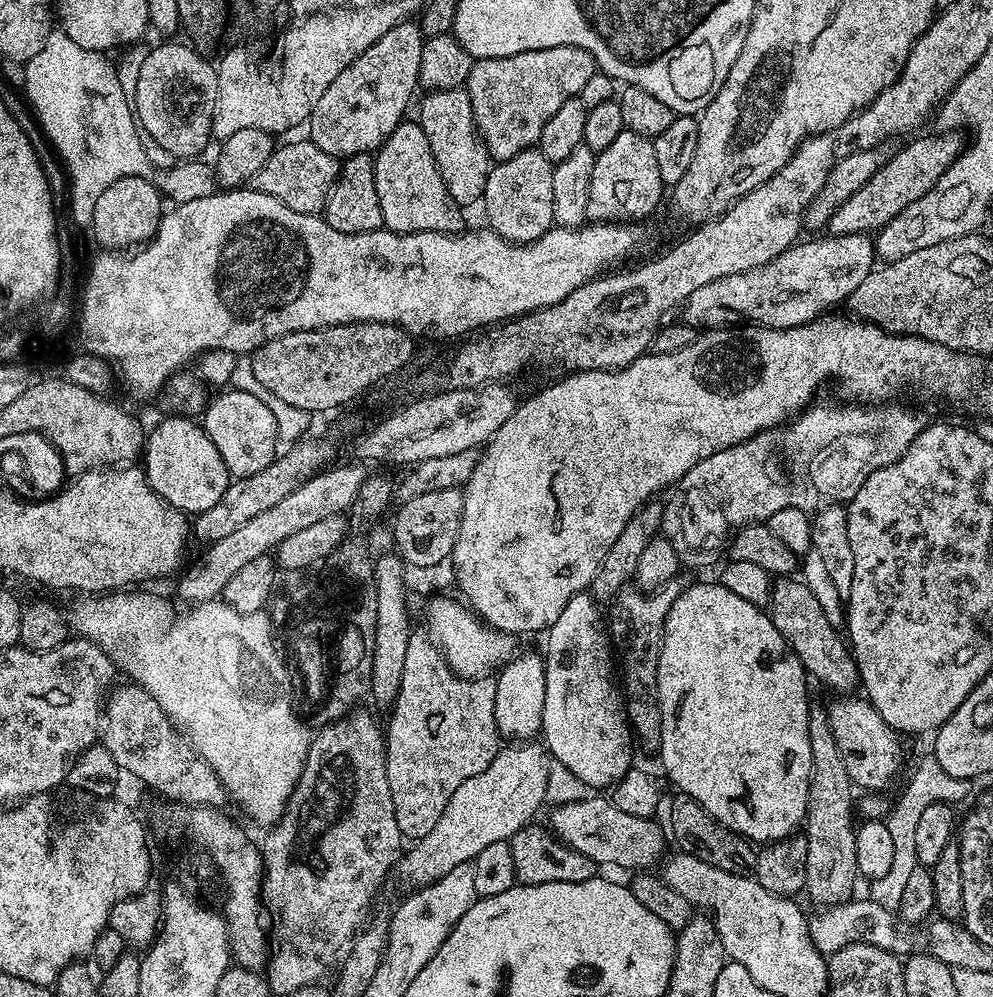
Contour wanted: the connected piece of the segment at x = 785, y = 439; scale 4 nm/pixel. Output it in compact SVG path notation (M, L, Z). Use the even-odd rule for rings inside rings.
M813 402L795 418L759 432L733 448L718 450L718 454L710 454L710 458L702 458L702 462L671 489L672 497L663 501L662 535L674 546L681 565L704 568L725 555L730 533L745 524L766 522L778 514L778 510L787 508L815 514L826 506L847 505L874 470L890 466L906 454L910 442L918 438L925 426L926 420L914 409L903 408L900 402L884 402L879 406L865 406L860 402L844 402L844 405Z

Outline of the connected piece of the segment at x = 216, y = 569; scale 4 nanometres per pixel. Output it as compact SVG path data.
M347 463L341 468L325 467L308 480L301 480L294 491L282 498L282 502L270 506L270 510L262 510L262 514L254 514L250 522L226 534L226 538L218 538L218 542L207 545L205 552L208 553L193 568L185 567L179 577L180 596L185 600L185 605L195 606L217 599L223 593L226 582L230 582L230 578L234 578L234 574L238 574L246 562L254 562L254 558L269 555L282 541L290 538L290 534L298 534L298 530L322 518L330 518L330 514L347 513L366 479L366 472L360 469L363 467L359 463Z

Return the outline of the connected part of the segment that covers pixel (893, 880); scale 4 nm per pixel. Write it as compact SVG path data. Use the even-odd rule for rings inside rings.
M928 754L928 757L913 770L912 777L909 778L908 785L905 786L904 793L900 796L900 801L891 805L886 816L886 823L892 841L894 841L894 859L890 871L884 877L871 881L872 892L870 892L870 898L874 902L878 902L878 906L893 910L899 909L902 890L905 889L910 874L918 866L916 851L914 850L914 833L916 827L918 827L922 810L926 810L926 806L934 806L935 804L955 805L956 800L967 798L968 788L970 788L969 781L959 780L950 774L946 774L942 770L942 766L938 766L935 755L932 754Z

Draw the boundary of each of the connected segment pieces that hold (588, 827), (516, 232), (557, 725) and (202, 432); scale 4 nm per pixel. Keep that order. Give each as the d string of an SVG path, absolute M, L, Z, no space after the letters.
M590 794L585 800L555 805L551 809L552 824L550 823L550 831L552 835L566 846L570 846L578 854L593 860L597 866L613 864L616 868L651 869L648 867L656 859L659 861L665 855L665 829L663 832L655 824L657 822L655 819L626 814L623 810L618 810L612 804L611 799L604 797L603 800L600 796L603 795Z
M527 148L509 160L499 161L489 171L482 201L487 227L511 244L529 244L550 231L554 226L553 167L536 148Z
M587 591L579 592L566 602L566 610L558 614L558 622L546 629L548 652L543 653L546 706L542 710L542 744L555 763L566 766L566 770L582 778L589 789L608 790L633 767L634 736L624 711L621 689L614 679L614 653L599 607L595 596Z
M168 414L168 417L149 431L142 453L144 477L150 486L172 508L185 514L199 514L210 510L222 494L226 494L230 477L218 446L210 442L206 430L193 417Z

